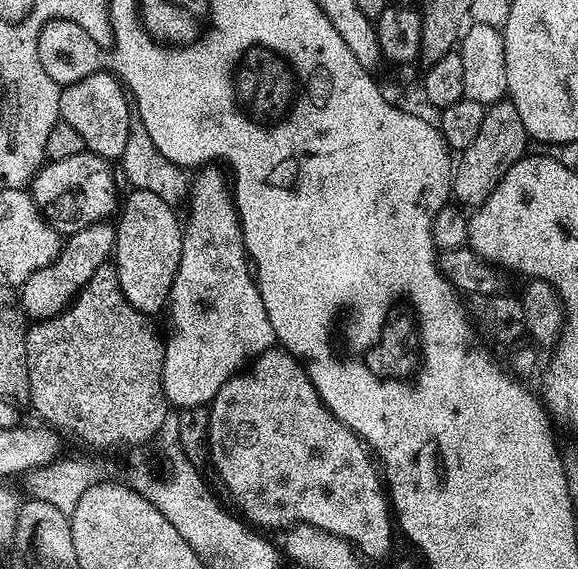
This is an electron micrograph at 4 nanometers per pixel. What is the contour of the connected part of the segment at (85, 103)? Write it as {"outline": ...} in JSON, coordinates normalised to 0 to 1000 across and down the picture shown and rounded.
{"outline":[[[185,123],[163,127],[154,130],[154,137],[140,137],[140,144],[114,149],[102,163],[104,213],[126,221],[126,228],[140,236],[149,265],[166,267],[170,274],[180,274],[189,283],[197,283],[213,272],[230,202],[228,178],[208,135],[194,132],[190,134]]]}

